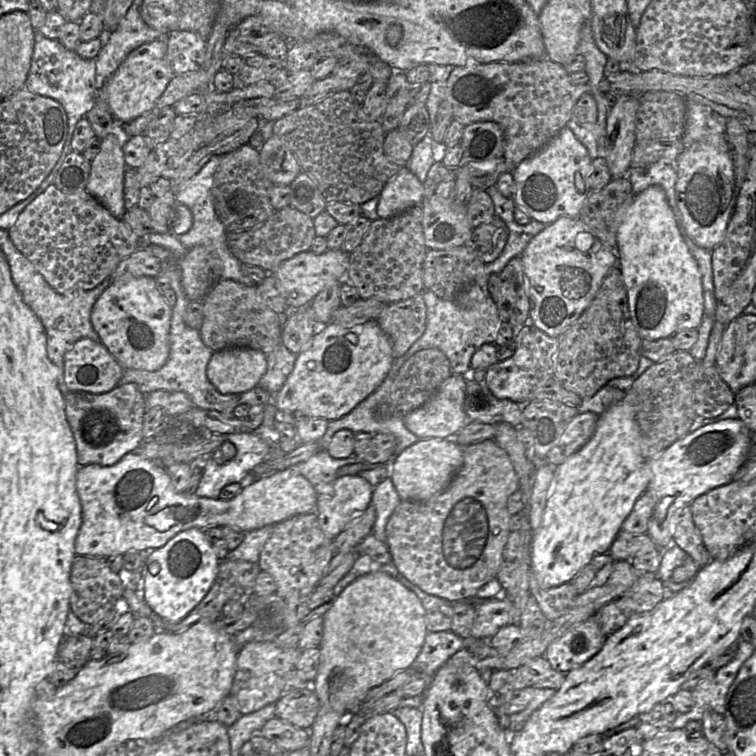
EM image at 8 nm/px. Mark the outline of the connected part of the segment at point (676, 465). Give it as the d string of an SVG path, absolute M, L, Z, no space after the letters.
M739 418L727 419L688 433L648 461L651 481L647 490L654 498L654 507L646 534L661 550L672 545L676 512L700 495L732 482L746 462L750 447L750 429Z

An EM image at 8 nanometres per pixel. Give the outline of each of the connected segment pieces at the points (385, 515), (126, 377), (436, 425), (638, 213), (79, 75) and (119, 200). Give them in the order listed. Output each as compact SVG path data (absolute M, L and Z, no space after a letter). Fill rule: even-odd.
M387 477L373 488L371 504L375 508L376 519L372 534L386 544L385 529L394 509L402 501L396 491L393 481Z
M172 232L150 233L147 236L147 242L167 248L173 256L171 261L162 263L162 271L170 278L170 286L176 293L176 304L172 308L169 334L170 352L168 360L159 370L143 371L124 368L121 383L136 384L139 391L144 395L158 390L184 392L191 398L195 407L205 410L215 410L224 415L231 415L234 409L241 404L248 404L251 406L274 405L275 395L259 386L242 393L222 394L209 381L206 370L208 362L215 351L211 350L203 343L199 330L187 326L184 322L184 314L191 301L187 298L181 285L181 271L178 261L186 254L188 249L185 248L178 237Z
M453 374L448 377L423 406L405 415L404 424L407 429L420 439L452 438L469 421L464 408L466 386L462 375Z
M656 185L650 186L639 194L635 194L632 199L630 199L630 204L626 209L625 215L618 227L617 231L617 257L618 265L622 277L627 289L629 311L632 321L636 327L636 330L641 335L643 339L648 340L658 340L662 338L670 338L676 332L688 330L688 329L698 329L704 316L705 316L705 306L704 306L704 295L703 295L703 285L701 273L699 271L699 266L695 260L689 245L688 238L682 228L680 217L678 213L670 206L665 191ZM687 315L688 319L683 323L680 323L681 318Z
M35 30L31 66L25 86L32 93L58 101L68 117L67 137L72 138L78 121L93 108L97 100L96 60L83 59L65 48L58 39L45 37Z
M117 124L117 132L101 139L100 151L91 161L91 173L86 186L86 190L117 219L122 219L126 212L124 143L121 125Z

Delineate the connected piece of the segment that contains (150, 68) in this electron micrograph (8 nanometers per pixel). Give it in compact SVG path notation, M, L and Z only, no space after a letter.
M159 38L130 52L107 81L98 96L119 123L129 122L150 111L175 76L167 57L165 38Z

